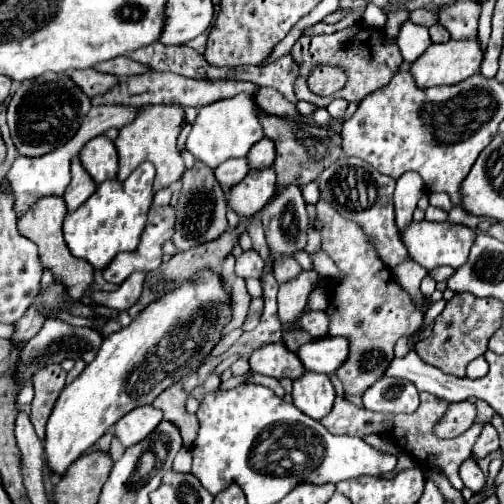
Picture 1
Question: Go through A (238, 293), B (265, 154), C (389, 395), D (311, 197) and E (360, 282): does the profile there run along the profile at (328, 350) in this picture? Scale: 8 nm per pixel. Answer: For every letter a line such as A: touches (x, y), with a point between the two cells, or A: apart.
A: apart
B: apart
C: apart
D: apart
E: touches (348, 345)

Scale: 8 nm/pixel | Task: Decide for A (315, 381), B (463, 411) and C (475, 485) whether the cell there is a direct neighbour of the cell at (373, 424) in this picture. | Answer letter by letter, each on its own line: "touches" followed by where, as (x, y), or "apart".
A: touches (331, 409)
B: touches (449, 437)
C: touches (459, 473)

